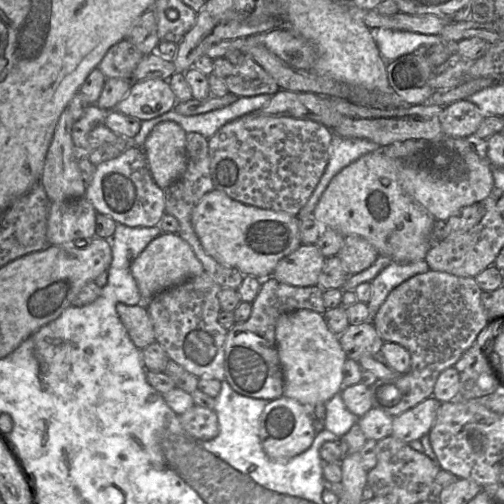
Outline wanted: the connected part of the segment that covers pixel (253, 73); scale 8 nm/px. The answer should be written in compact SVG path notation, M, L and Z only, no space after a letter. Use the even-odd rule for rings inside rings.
M244 55L243 62L237 65L231 64L225 57L216 58L213 60L213 66L213 74L225 83L229 93L237 97L275 95L280 90L276 81L250 55Z

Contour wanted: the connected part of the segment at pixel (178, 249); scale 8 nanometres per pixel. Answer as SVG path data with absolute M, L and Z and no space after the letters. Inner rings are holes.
M161 233L153 239L132 262L130 270L143 302L149 302L162 291L204 272L203 265L195 256L192 248L177 233Z

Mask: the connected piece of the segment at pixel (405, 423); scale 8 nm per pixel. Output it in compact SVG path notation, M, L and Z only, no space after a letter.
M432 396L394 417L391 436L405 443L420 440L424 435L429 434L440 405L440 401Z

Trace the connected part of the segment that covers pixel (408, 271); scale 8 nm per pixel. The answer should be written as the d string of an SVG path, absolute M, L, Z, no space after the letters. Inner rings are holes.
M420 260L408 264L392 262L385 267L370 283L371 297L367 302L370 317L367 321L372 321L389 293L402 282L411 277L429 271L429 265L425 260Z

